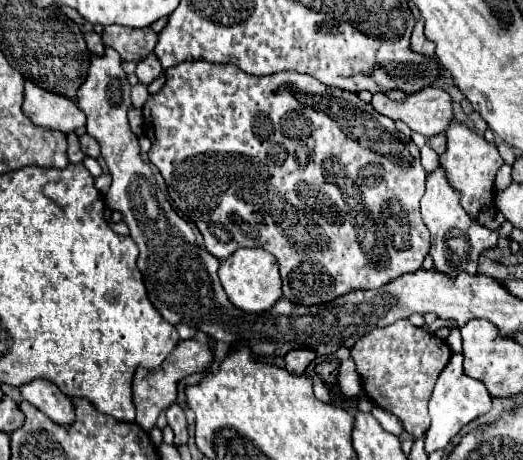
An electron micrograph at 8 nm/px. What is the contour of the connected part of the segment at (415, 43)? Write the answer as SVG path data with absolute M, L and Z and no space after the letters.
M422 20L416 22L414 26L414 32L412 32L412 38L410 38L410 48L422 56L428 56L432 58L434 56L434 42L430 42L426 36L424 36L424 30L422 30Z

